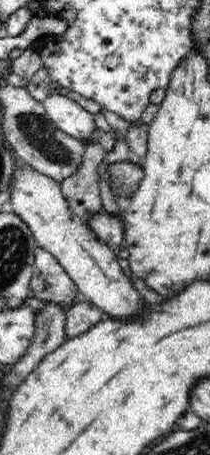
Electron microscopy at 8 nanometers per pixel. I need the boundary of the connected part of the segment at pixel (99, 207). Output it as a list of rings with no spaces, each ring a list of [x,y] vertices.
[[[92,139],[87,145],[85,157],[77,175],[71,179],[65,179],[60,185],[69,207],[85,221],[89,221],[93,216],[98,216],[104,211],[97,169],[105,156],[106,153],[101,144]]]

